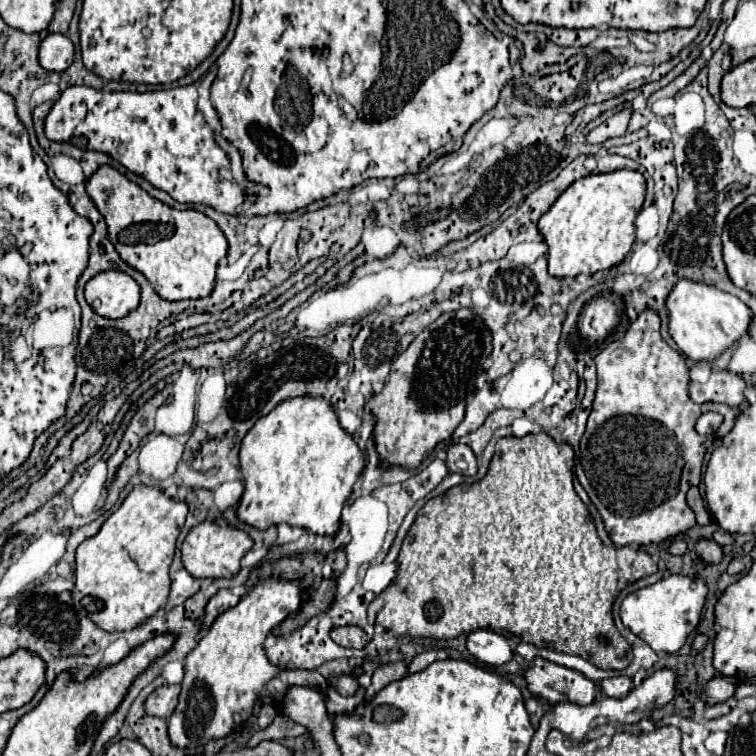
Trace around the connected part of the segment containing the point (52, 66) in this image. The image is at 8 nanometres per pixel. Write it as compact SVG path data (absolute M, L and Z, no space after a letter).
M48 34L40 44L38 60L48 72L64 72L74 60L74 46L64 34Z

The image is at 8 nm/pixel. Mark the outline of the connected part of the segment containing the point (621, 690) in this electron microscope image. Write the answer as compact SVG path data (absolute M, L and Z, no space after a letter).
M614 676L614 678L604 678L598 682L600 694L610 696L610 698L624 698L632 690L632 678L628 676Z

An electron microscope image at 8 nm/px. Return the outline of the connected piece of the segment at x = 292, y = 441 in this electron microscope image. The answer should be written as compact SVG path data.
M296 396L262 416L240 444L244 496L238 518L254 528L286 522L322 536L336 536L346 498L366 466L354 438L340 426L334 406L322 396Z

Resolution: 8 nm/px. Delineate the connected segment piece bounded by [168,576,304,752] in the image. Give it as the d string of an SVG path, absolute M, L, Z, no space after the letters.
M280 576L260 578L234 608L218 614L210 630L200 638L196 648L186 656L180 702L168 718L168 734L180 748L192 752L210 738L232 732L236 720L246 720L264 686L280 672L266 658L262 642L270 630L288 618L304 602L304 580L284 580Z

